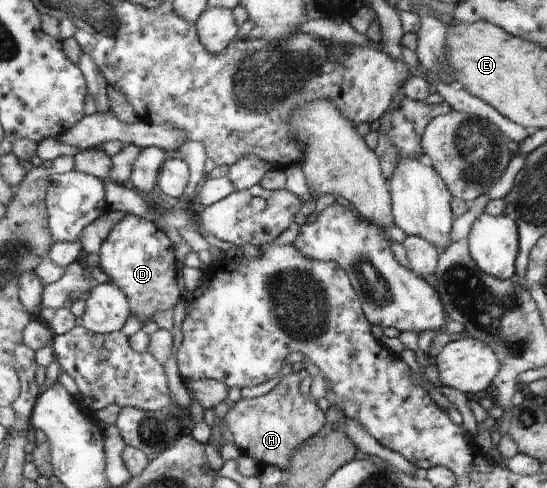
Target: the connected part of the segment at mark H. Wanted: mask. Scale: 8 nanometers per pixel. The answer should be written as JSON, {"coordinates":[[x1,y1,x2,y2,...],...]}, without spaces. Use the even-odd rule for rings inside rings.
{"coordinates":[[284,375,282,381,267,394,242,398,227,412,222,422,228,426,236,447,262,466,278,466,283,472,291,462,295,450,311,436,323,430,324,412,312,398,304,398,298,392,298,375]]}

